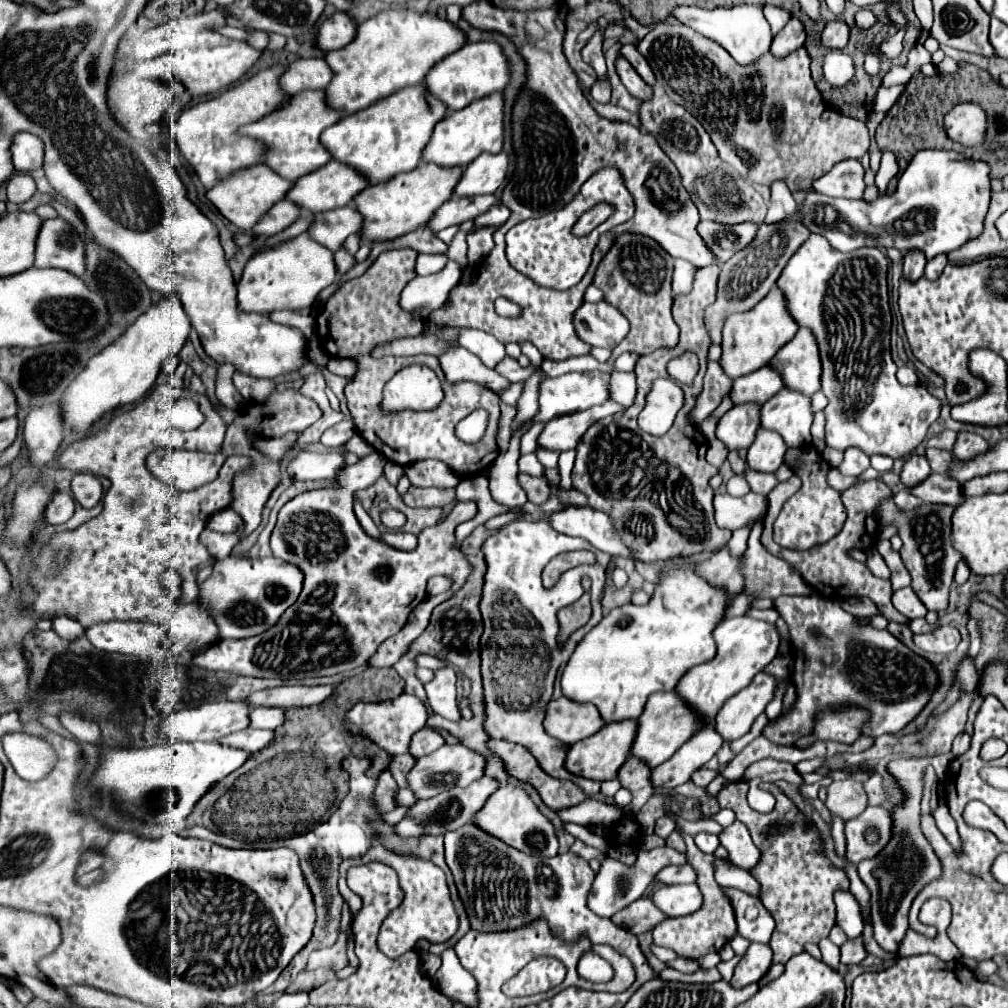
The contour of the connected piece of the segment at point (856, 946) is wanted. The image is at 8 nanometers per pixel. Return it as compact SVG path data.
M861 937L855 941L845 941L841 945L841 963L843 965L857 965L867 957L867 951L861 943Z

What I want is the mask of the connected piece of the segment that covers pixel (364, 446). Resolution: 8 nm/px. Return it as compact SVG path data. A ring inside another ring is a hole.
M353 435L353 439L349 439L349 443L345 443L347 451L355 453L355 455L369 455L373 451L373 447L369 447L369 443L365 443L365 439L361 439L361 435Z

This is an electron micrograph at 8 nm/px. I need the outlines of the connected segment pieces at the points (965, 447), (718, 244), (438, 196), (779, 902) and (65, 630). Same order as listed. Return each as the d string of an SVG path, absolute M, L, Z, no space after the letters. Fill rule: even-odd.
M959 433L955 441L955 455L959 459L973 459L973 455L981 455L985 451L987 441L975 433Z
M701 221L697 231L707 243L707 247L715 253L715 257L723 263L729 257L733 257L737 251L745 249L757 235L759 223L745 221L737 225L725 225L725 223L713 223L713 221Z
M421 163L419 167L415 167L409 173L399 173L385 183L369 185L363 191L359 191L353 199L353 203L365 219L359 233L361 233L361 239L367 243L361 243L359 251L355 253L357 263L367 259L369 243L373 243L373 239L377 239L377 241L397 239L409 231L415 231L417 227L423 227L431 219L435 209L451 197L453 187L457 185L457 181L461 177L461 171L463 171L461 167L443 169L443 167L433 165L433 163Z
M739 781L725 787L717 799L721 807L735 813L737 821L745 823L761 851L759 863L749 871L761 885L761 903L773 915L777 929L771 937L773 963L787 963L793 955L805 951L805 943L819 943L825 939L835 925L835 903L833 891L847 889L849 879L843 869L837 869L825 855L821 855L821 845L817 831L807 823L803 815L793 807L793 803L781 793L773 783L761 783L761 789L769 791L777 803L771 813L757 813L747 805L749 785ZM793 813L797 819L793 819Z
M55 615L53 617L53 629L63 637L63 639L77 639L83 635L83 627L77 619L71 619L67 615Z

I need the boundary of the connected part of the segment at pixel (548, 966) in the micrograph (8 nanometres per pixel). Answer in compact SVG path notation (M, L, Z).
M537 957L511 977L502 991L508 997L525 997L543 993L565 979L565 967L553 957Z

